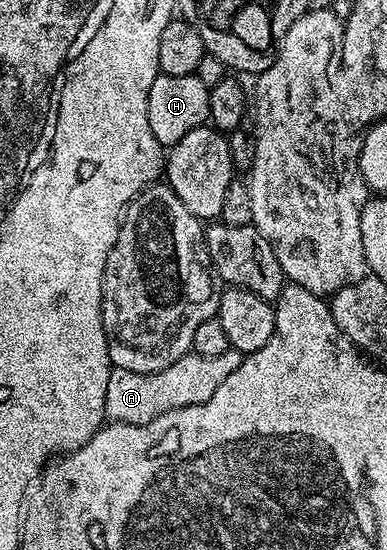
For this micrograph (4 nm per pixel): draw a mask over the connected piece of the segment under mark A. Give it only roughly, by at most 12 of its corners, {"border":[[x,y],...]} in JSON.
{"border":[[231,348],[158,372],[112,367],[106,418],[143,425],[207,402],[240,367]]}

